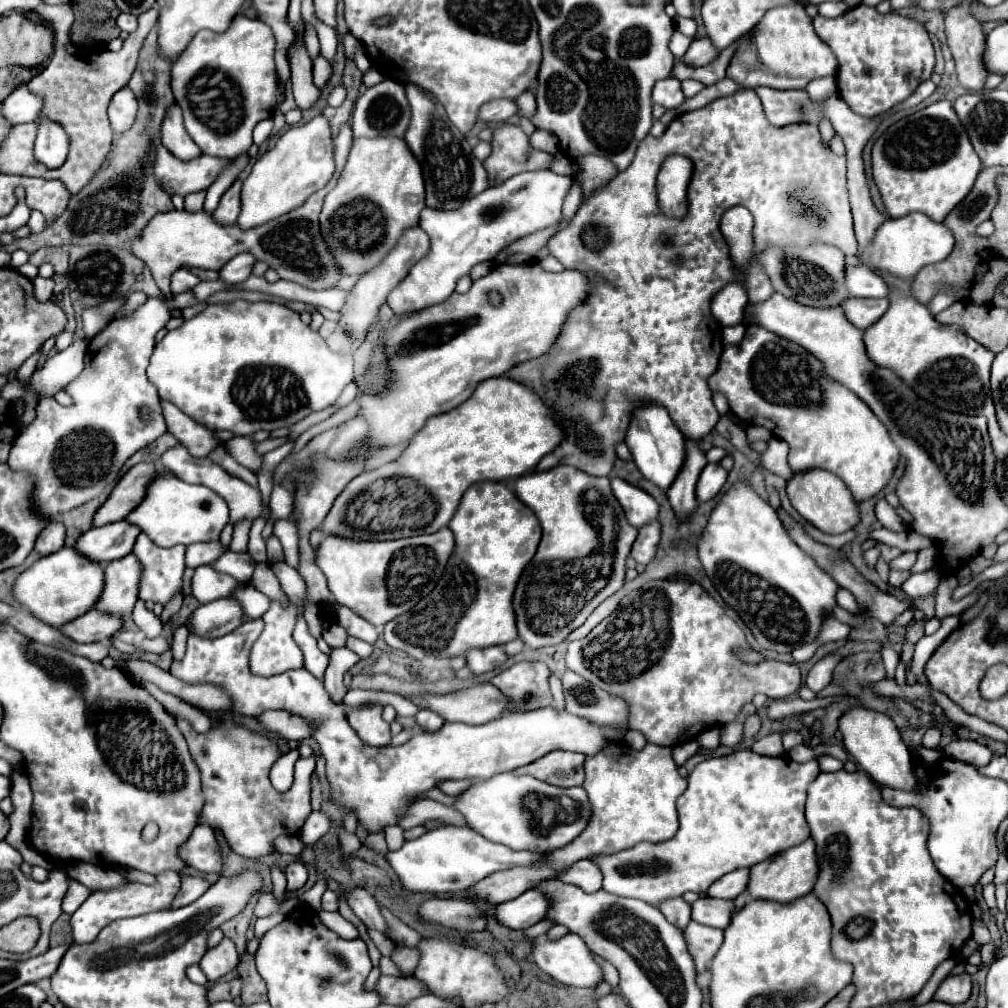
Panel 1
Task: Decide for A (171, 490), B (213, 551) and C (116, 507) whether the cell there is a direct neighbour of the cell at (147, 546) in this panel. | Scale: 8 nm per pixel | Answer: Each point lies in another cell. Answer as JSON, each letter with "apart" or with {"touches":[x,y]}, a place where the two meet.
{"A":{"touches":[158,544]},"B":{"touches":[184,557]},"C":"apart"}

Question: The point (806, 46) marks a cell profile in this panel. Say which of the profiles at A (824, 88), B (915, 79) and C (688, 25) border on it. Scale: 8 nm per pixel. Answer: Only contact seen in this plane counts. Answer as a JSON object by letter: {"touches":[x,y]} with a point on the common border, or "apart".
{"A":{"touches":[818,78]},"B":{"touches":[827,46]},"C":"apart"}

